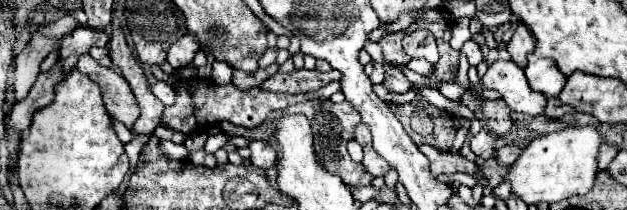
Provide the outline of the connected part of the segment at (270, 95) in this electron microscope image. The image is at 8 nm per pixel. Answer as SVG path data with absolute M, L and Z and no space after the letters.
M179 78L179 82L175 84L175 104L173 106L165 106L163 110L163 118L161 118L161 126L177 130L185 136L197 132L197 130L205 130L207 124L217 126L219 122L233 122L237 126L245 126L245 128L255 128L259 126L267 114L271 110L285 110L297 102L305 102L311 98L329 98L331 94L339 92L341 84L339 82L329 82L323 88L315 90L315 92L303 92L303 94L283 94L283 92L267 92L263 88L249 88L247 96L243 90L239 90L233 82L227 86L219 86L207 78Z

